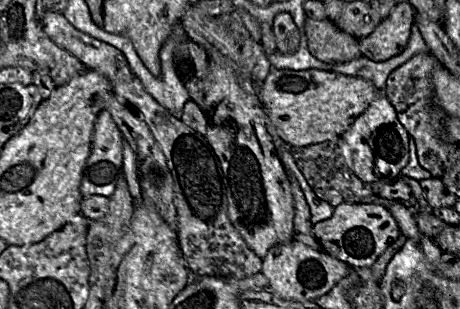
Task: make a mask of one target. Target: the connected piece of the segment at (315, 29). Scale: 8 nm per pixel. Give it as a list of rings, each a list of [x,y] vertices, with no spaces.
[[[306,18],[304,24],[308,50],[326,63],[345,63],[362,56],[359,39],[340,30],[333,21]]]

